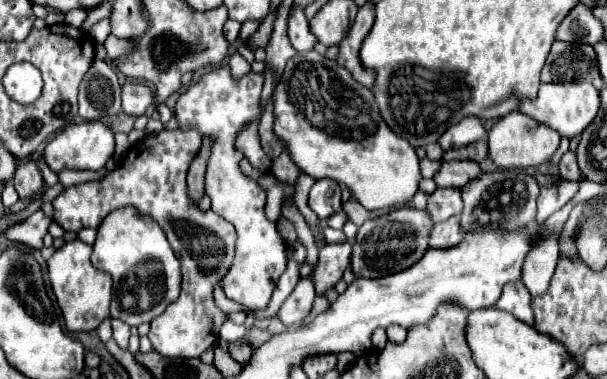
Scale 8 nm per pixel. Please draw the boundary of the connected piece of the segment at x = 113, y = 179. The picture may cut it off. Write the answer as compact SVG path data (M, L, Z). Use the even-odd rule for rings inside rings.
M162 130L160 134L148 134L146 138L148 140L130 148L124 166L118 166L100 180L66 188L54 198L52 220L66 232L80 232L82 228L98 228L112 210L122 206L134 206L140 208L140 212L150 214L166 232L166 238L180 260L182 292L178 300L168 304L168 308L150 322L148 338L152 348L166 358L198 358L216 344L218 330L226 322L226 314L214 304L212 290L230 270L236 232L224 218L216 216L212 210L202 212L188 198L187 170L200 150L200 134L196 130Z

